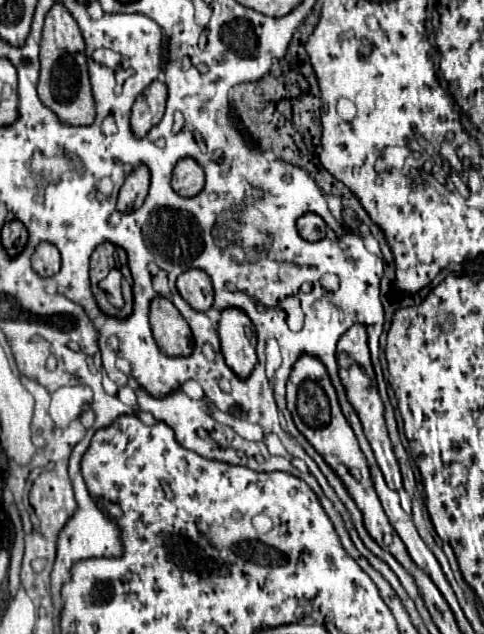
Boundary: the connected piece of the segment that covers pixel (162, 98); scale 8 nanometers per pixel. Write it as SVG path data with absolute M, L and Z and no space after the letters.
M153 81L133 103L131 109L131 131L137 139L145 137L151 127L155 127L163 113L167 103L167 87L161 81Z

